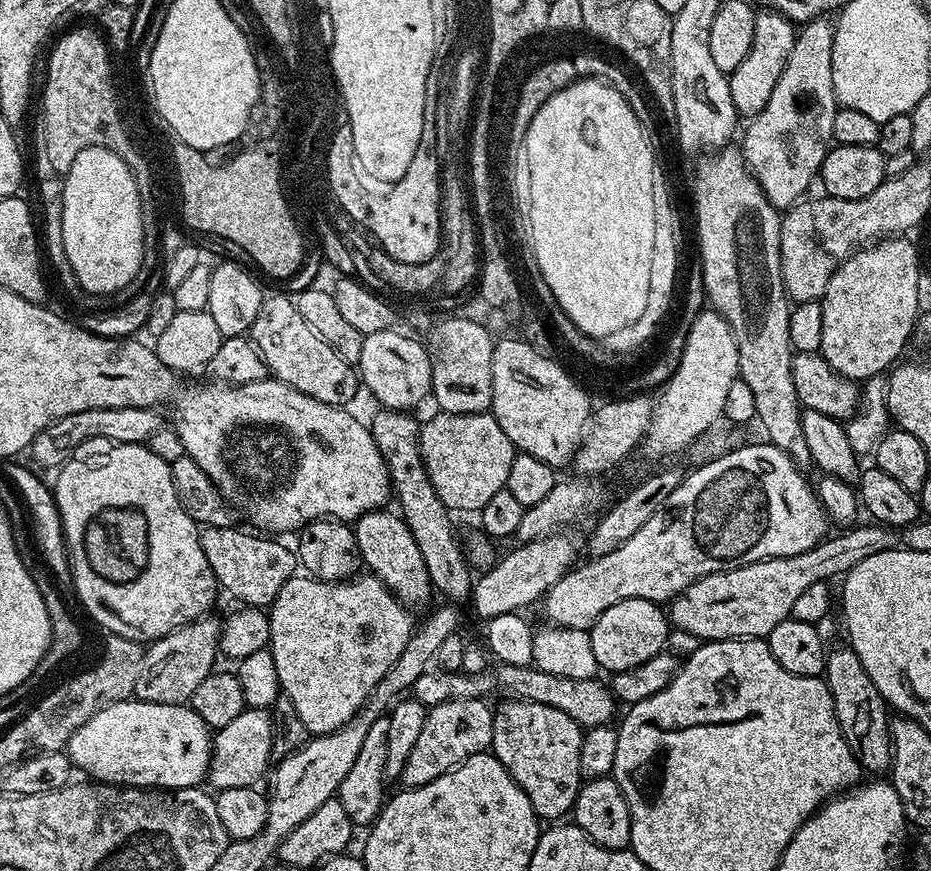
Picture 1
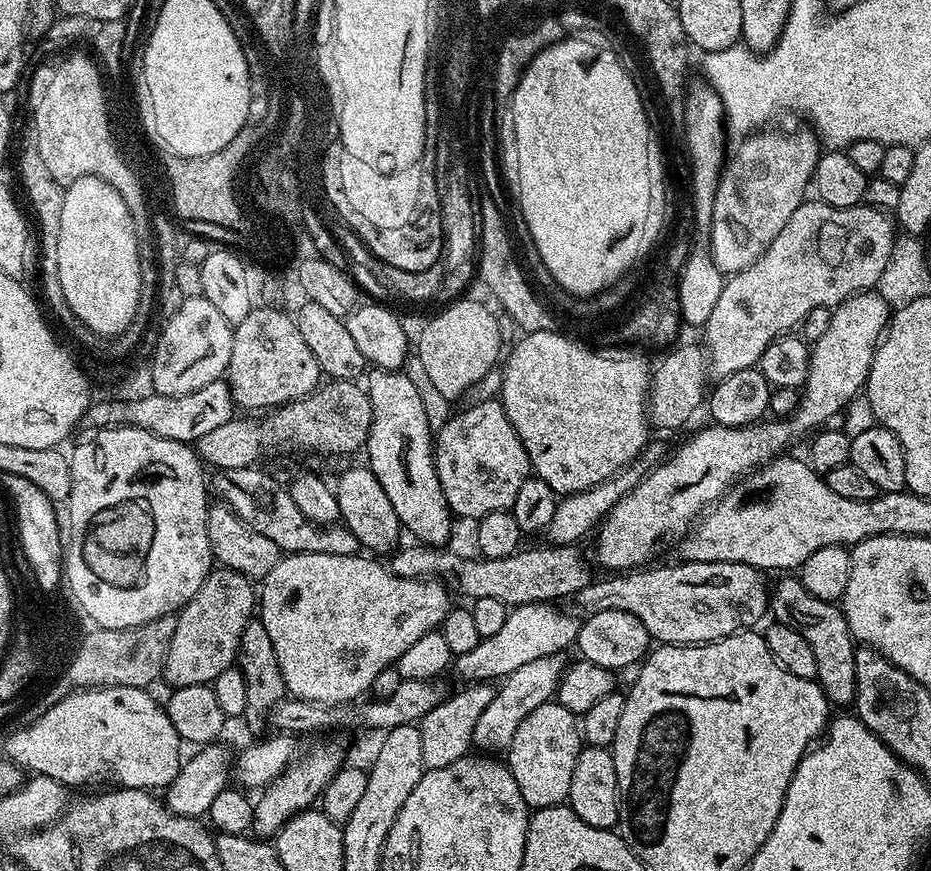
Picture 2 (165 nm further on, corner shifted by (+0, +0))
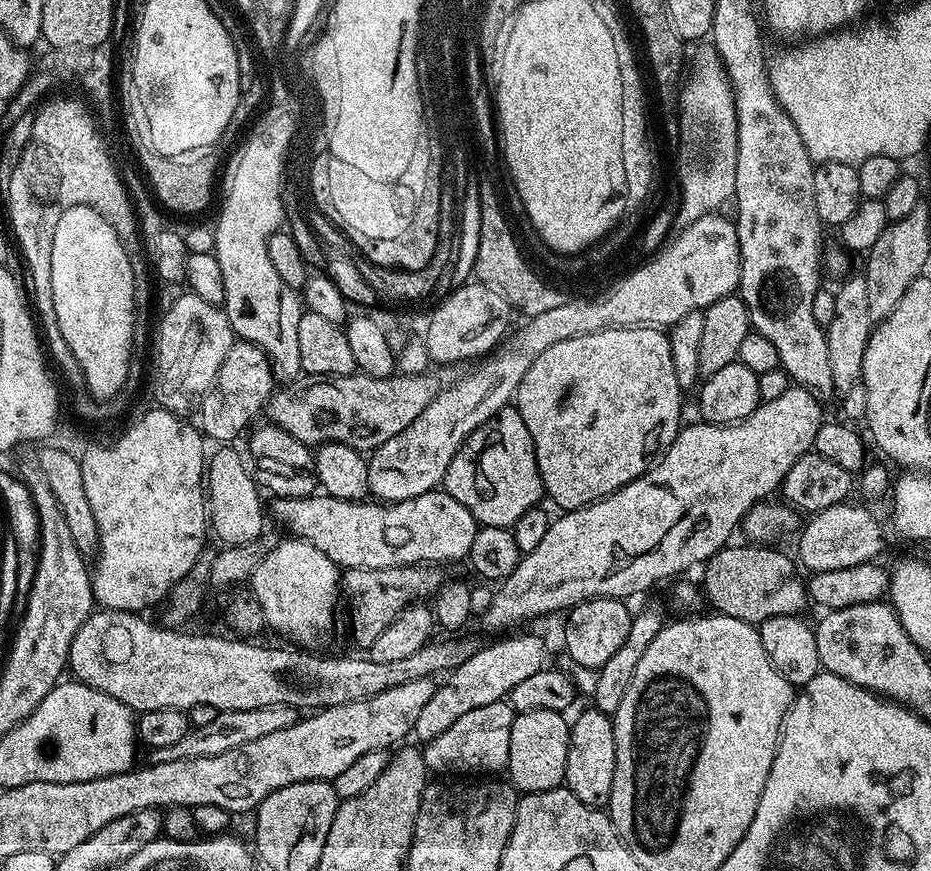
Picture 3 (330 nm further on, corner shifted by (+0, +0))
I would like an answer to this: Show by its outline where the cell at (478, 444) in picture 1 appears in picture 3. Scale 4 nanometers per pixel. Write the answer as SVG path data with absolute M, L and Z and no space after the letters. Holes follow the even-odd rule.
M514 406L501 409L496 416L478 426L454 454L443 487L485 528L511 528L527 511L537 507L545 495L538 470L534 442L522 414Z

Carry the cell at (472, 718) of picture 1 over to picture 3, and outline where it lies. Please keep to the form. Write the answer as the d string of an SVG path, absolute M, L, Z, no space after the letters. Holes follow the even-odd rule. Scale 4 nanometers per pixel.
M509 635L507 638L496 638L493 644L485 648L477 647L471 656L463 657L453 672L447 673L434 690L434 698L422 706L416 719L414 736L420 742L438 738L449 726L454 726L462 714L470 714L470 710L478 710L478 706L490 706L490 702L498 702L507 697L518 682L530 678L530 674L539 672L545 667L544 644L536 636Z

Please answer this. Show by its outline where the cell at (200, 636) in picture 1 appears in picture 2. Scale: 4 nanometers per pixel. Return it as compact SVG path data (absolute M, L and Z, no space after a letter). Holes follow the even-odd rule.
M213 567L198 594L194 594L176 616L174 639L164 659L163 683L172 688L212 684L237 663L242 632L258 608L258 592L252 584L253 581L240 572Z

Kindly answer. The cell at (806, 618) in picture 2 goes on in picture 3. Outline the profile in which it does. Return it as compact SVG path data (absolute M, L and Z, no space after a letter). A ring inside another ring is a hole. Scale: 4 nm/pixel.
M725 546L715 552L702 568L702 596L712 603L713 613L758 626L766 618L778 618L778 614L794 616L805 611L803 608L808 600L808 592L796 573L794 560L792 565L790 557L775 552L772 546L732 547Z

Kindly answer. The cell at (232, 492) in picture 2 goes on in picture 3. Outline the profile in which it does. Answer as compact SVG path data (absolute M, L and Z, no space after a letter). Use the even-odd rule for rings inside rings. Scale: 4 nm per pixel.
M435 490L428 493L420 494L410 500L400 503L389 503L387 506L378 506L368 504L369 502L361 502L359 500L339 500L327 494L313 494L311 496L302 496L299 498L280 498L275 501L276 505L271 505L270 512L276 515L276 520L285 528L285 533L291 534L293 537L301 540L308 540L310 546L318 546L318 550L322 550L322 554L326 554L326 558L330 558L330 562L334 562L336 567L341 570L349 568L369 568L370 570L382 570L383 568L406 568L409 566L441 566L440 564L448 564L451 560L463 561L468 555L470 546L474 546L475 534L478 529L475 518L470 514L470 510L466 510L466 506L462 506L462 502L458 502L458 498L454 498L447 490Z

